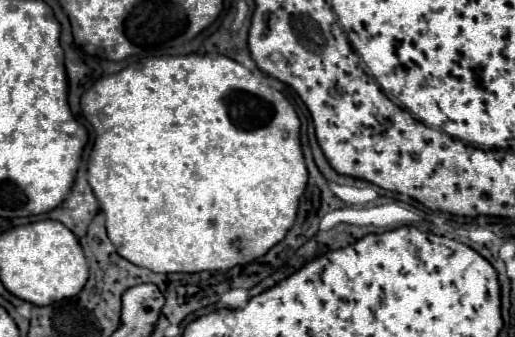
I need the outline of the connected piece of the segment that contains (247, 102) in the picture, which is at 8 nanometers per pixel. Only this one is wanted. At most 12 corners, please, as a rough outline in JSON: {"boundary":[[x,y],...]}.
{"boundary":[[237,61],[95,81],[82,166],[117,253],[249,265],[307,187]]}

